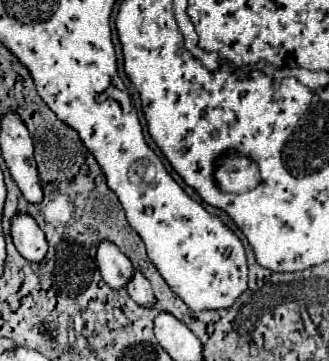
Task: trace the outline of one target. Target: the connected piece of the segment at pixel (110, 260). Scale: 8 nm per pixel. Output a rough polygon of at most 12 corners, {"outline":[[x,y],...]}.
{"outline":[[115,244],[97,250],[103,280],[113,290],[125,288],[135,274],[129,258]]}

